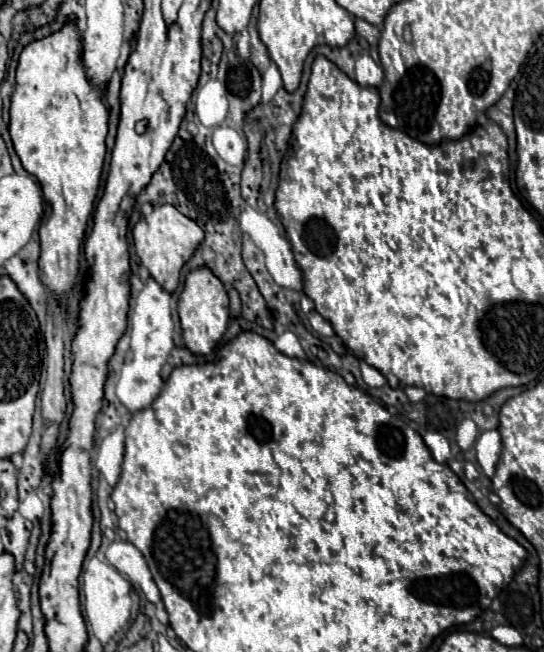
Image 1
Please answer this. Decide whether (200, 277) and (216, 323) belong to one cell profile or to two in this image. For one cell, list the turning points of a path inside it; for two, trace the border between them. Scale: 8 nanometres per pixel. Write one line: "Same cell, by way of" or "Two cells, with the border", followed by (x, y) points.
Same cell, by way of (212, 322)

